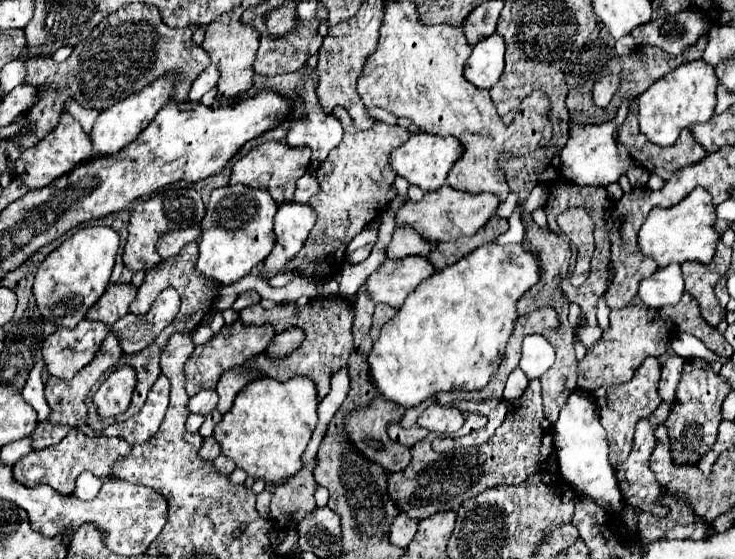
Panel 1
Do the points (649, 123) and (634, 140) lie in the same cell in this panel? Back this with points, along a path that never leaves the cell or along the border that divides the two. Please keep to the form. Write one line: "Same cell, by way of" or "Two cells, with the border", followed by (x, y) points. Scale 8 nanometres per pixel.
Two cells, with the border (636, 99), (638, 104), (637, 120), (640, 131), (652, 143), (660, 147), (669, 147), (678, 140), (683, 130), (691, 130)

